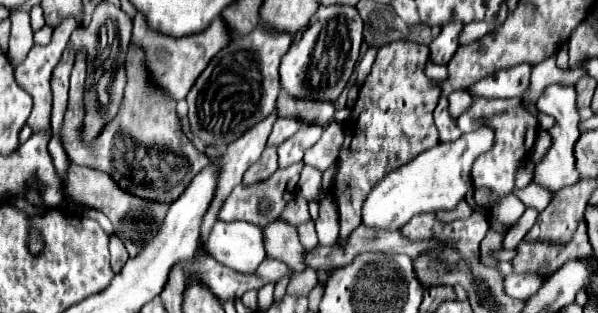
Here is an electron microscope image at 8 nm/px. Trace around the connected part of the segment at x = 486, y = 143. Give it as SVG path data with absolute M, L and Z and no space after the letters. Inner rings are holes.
M480 126L470 134L462 134L456 142L438 144L428 152L416 156L412 162L396 168L384 180L376 184L362 208L362 224L372 228L400 230L412 216L420 212L440 212L452 210L466 192L472 188L470 168L478 154L488 152L494 144L494 132L488 126Z

